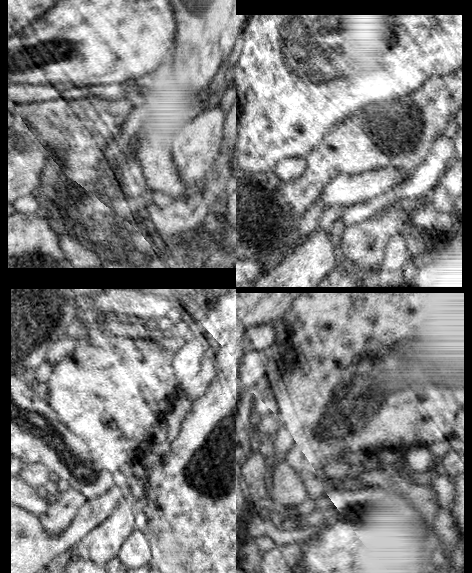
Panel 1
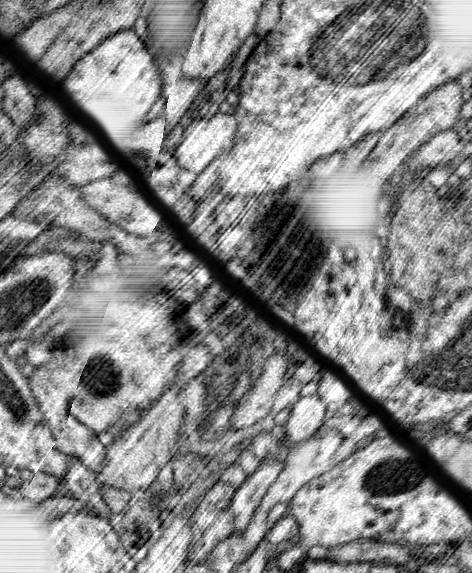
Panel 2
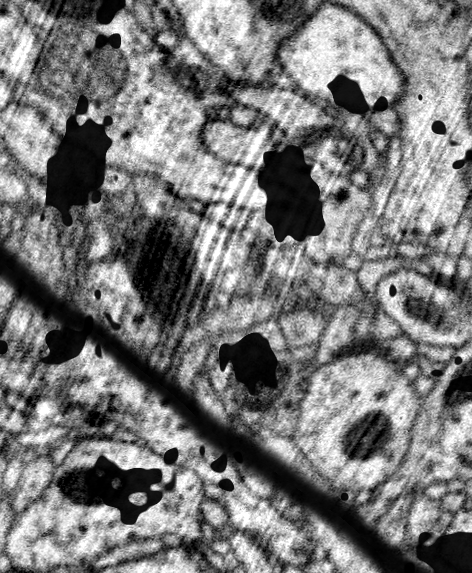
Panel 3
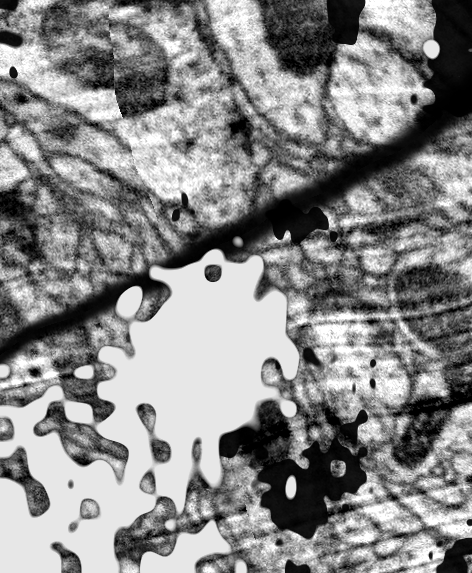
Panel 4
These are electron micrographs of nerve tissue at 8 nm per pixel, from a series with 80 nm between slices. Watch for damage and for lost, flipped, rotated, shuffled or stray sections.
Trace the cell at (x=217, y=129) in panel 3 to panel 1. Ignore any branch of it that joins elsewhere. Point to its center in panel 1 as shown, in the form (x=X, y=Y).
(x=195, y=148)

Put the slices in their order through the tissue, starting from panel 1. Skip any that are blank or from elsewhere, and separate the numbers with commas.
1, 4, 2, 3

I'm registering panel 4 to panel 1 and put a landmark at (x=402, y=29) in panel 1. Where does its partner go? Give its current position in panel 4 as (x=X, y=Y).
(x=37, y=33)

